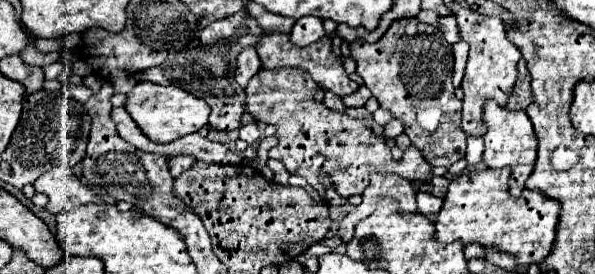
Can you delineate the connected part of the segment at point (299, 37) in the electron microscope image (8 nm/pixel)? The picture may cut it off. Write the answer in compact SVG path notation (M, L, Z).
M305 16L303 20L295 22L293 32L291 32L291 42L295 46L309 46L309 44L317 42L323 36L325 36L323 20L315 18L315 16Z

